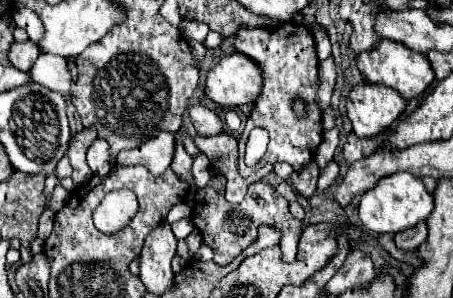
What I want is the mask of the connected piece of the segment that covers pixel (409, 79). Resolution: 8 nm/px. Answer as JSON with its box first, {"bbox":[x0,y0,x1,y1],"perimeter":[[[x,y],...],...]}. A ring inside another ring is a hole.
{"bbox":[354,40,434,100],"perimeter":[[[382,40],[376,44],[370,52],[360,52],[354,56],[358,70],[364,74],[364,78],[372,84],[384,84],[392,86],[398,90],[406,100],[418,98],[432,82],[434,82],[434,72],[428,64],[428,58],[404,44],[398,44],[394,40]]]}

